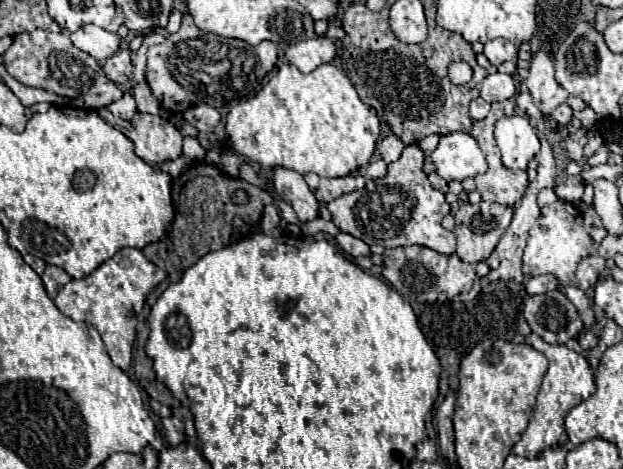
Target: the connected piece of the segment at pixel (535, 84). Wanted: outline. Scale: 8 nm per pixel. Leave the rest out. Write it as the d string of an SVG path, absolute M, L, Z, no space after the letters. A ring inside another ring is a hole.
M538 52L530 60L530 76L526 80L526 86L534 98L534 104L542 110L544 116L550 116L556 106L564 104L570 96L554 78L554 64L544 54Z

